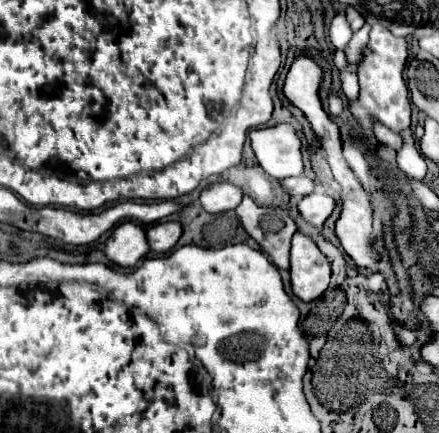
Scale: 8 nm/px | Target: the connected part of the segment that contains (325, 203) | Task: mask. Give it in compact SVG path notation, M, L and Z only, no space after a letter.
M313 192L299 200L297 210L305 218L305 222L309 222L315 228L323 228L325 220L333 212L333 206L335 206L335 200L331 196L323 192Z

